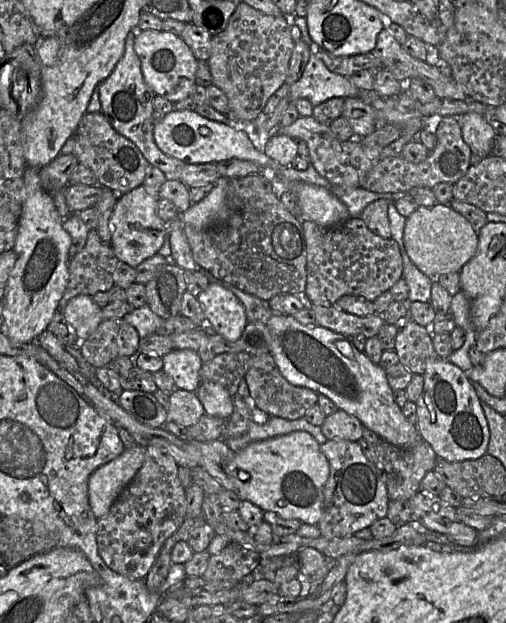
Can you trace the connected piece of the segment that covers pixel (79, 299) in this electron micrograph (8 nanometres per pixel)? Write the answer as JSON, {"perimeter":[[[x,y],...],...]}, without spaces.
{"perimeter":[[[82,294],[67,302],[63,319],[81,340],[92,334],[104,320],[102,308],[92,300],[91,296]]]}

